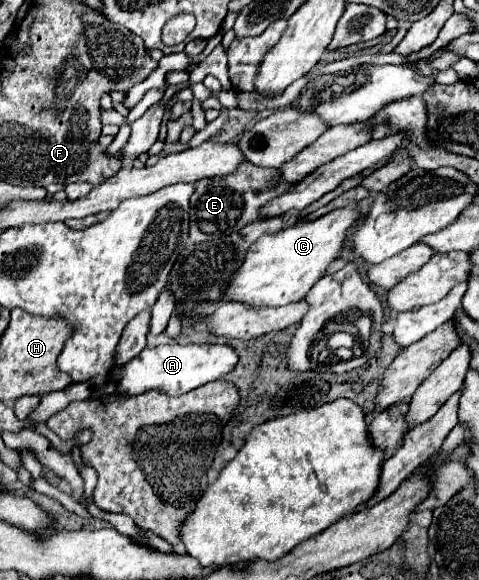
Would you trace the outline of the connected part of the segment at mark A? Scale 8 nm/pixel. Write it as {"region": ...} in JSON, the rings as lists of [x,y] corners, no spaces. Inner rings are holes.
{"region":[[[159,345],[155,349],[143,349],[137,357],[133,357],[117,383],[119,393],[125,395],[139,395],[149,389],[159,389],[169,395],[181,395],[191,389],[197,389],[209,381],[223,379],[227,373],[231,373],[239,363],[239,353],[231,345]]]}

